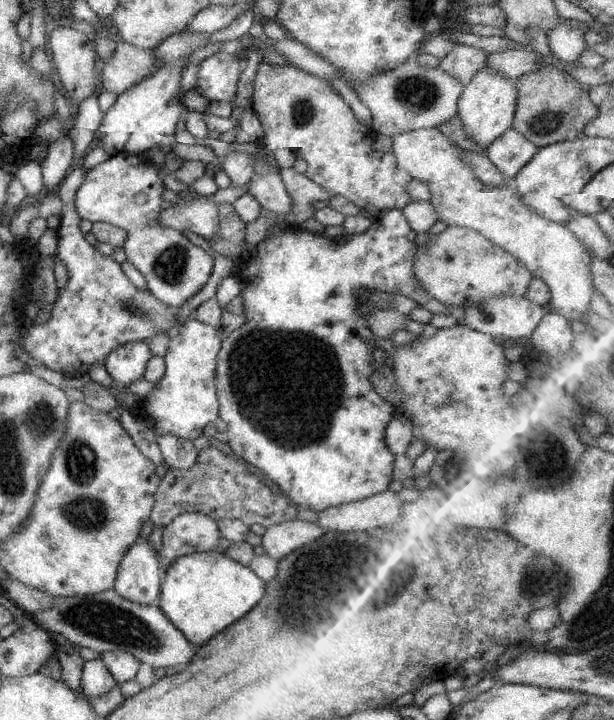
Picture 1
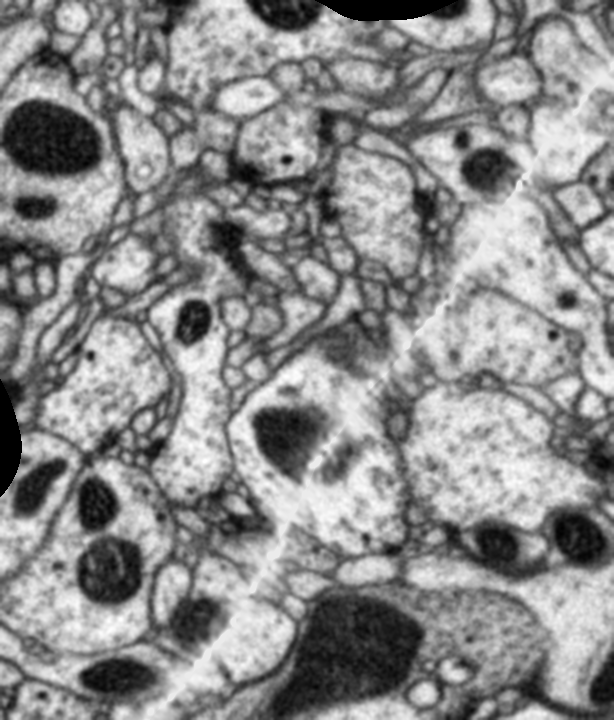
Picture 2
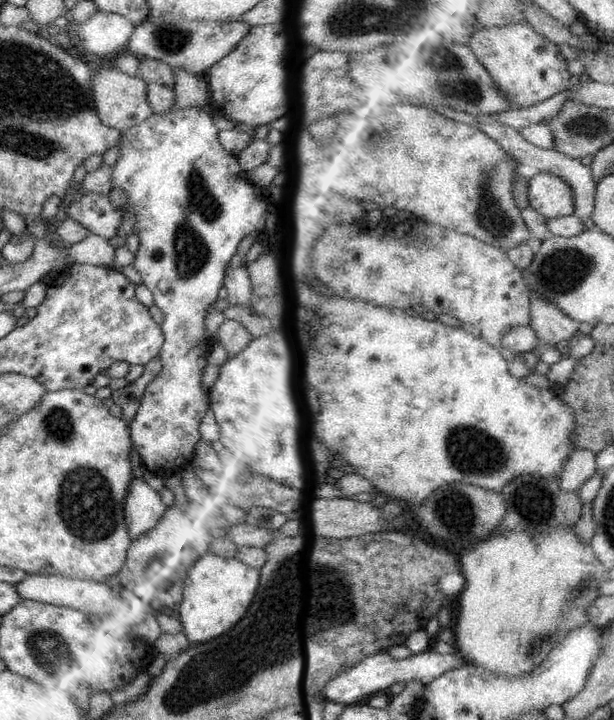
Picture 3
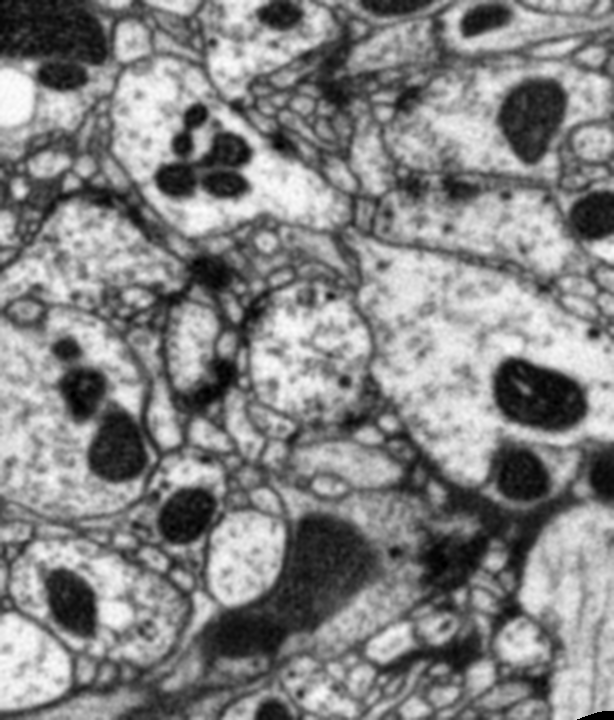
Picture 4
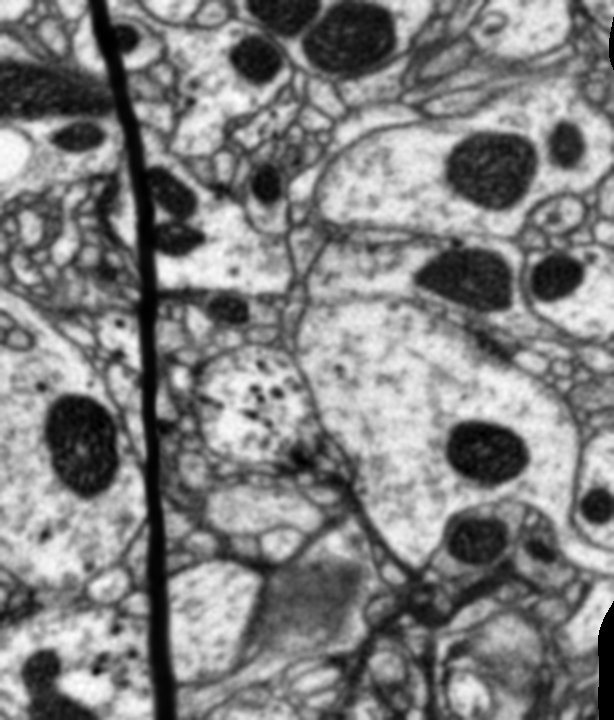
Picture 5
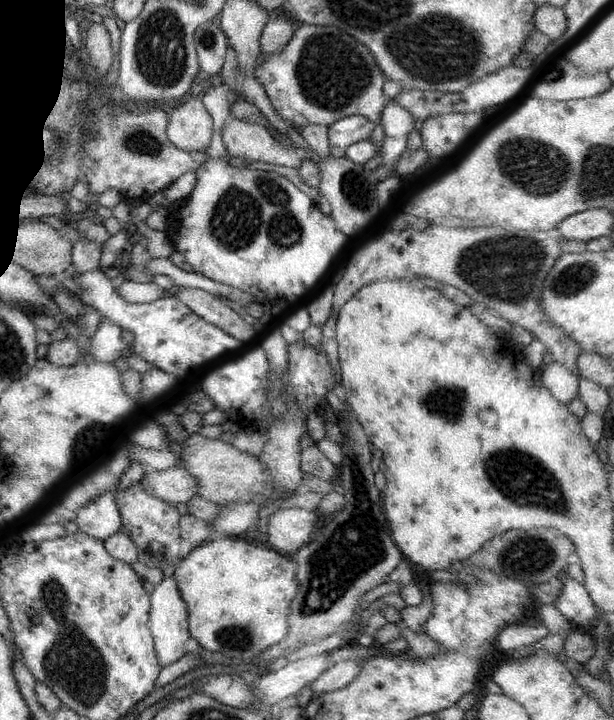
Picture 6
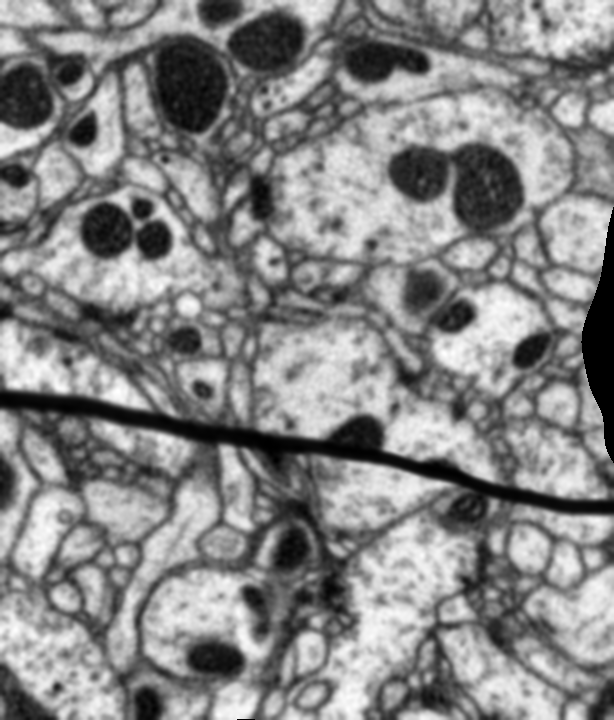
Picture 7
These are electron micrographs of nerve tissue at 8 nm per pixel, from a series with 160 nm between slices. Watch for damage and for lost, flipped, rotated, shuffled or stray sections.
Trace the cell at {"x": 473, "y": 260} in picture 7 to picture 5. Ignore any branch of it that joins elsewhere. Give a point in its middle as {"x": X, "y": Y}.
{"x": 557, "y": 217}

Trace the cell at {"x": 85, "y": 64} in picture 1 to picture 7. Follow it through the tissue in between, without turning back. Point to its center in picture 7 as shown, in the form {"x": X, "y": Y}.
{"x": 59, "y": 177}

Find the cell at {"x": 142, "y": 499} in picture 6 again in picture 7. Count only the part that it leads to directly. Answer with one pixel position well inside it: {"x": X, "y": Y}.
{"x": 98, "y": 602}

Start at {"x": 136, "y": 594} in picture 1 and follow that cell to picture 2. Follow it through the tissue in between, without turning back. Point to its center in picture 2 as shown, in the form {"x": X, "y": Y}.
{"x": 171, "y": 585}

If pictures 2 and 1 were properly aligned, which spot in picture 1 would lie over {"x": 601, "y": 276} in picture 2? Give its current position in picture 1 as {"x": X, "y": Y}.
{"x": 567, "y": 213}

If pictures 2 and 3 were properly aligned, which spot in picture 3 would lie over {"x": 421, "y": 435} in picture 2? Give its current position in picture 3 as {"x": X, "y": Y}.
{"x": 355, "y": 367}

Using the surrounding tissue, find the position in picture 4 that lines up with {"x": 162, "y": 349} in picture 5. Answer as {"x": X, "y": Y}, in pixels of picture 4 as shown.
{"x": 231, "y": 292}

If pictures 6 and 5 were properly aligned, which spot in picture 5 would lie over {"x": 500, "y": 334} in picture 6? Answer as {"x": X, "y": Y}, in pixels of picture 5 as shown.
{"x": 466, "y": 334}

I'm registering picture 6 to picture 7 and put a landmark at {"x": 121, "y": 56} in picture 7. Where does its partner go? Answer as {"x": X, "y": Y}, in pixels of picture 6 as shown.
{"x": 252, "y": 27}

